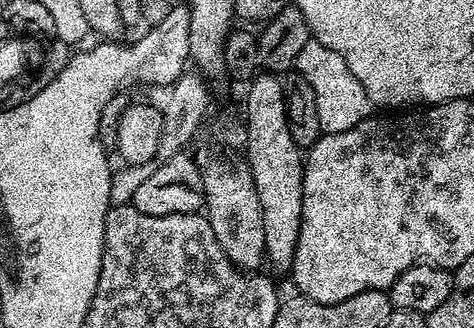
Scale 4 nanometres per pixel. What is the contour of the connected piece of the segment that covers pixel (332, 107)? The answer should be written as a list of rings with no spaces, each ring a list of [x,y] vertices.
[[[309,40],[303,51],[299,51],[295,69],[303,75],[303,79],[307,79],[307,83],[311,83],[311,91],[315,91],[322,133],[347,131],[371,116],[371,102],[367,91],[363,91],[363,83],[351,75],[347,63],[343,63],[343,55],[335,55],[331,47],[323,47],[318,41]]]

